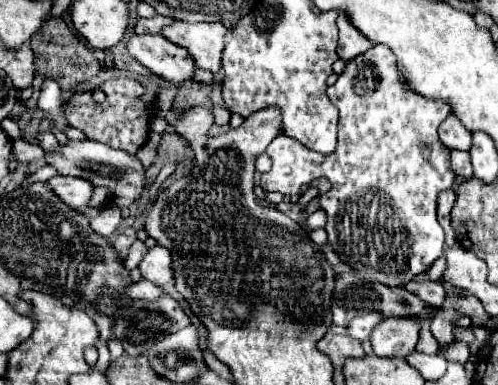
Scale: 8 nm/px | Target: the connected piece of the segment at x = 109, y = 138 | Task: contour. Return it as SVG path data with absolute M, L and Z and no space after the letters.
M112 78L112 80L106 80L102 86L100 86L104 92L106 92L106 100L102 104L94 102L90 98L90 92L77 92L76 88L73 89L74 95L68 101L66 107L66 120L70 126L82 130L90 140L96 140L96 142L102 142L102 144L108 144L110 148L120 148L120 150L126 150L126 152L132 152L136 154L136 150L146 142L148 138L148 120L150 120L150 108L146 108L138 98L144 94L144 88L136 82L136 80L128 80L128 78Z

